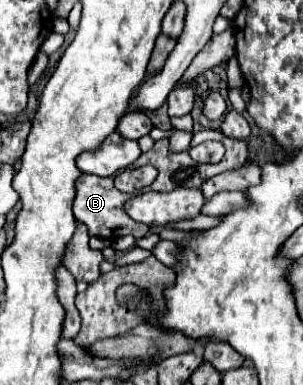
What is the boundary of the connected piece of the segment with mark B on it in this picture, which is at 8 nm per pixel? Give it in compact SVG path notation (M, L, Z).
M81 174L75 180L75 202L73 202L73 214L79 222L83 222L89 230L89 236L97 236L97 238L107 238L107 240L117 240L121 236L135 236L135 238L143 238L149 228L137 222L131 222L131 218L127 218L123 214L123 204L131 198L131 194L119 192L113 186L113 178L95 178L91 174Z

